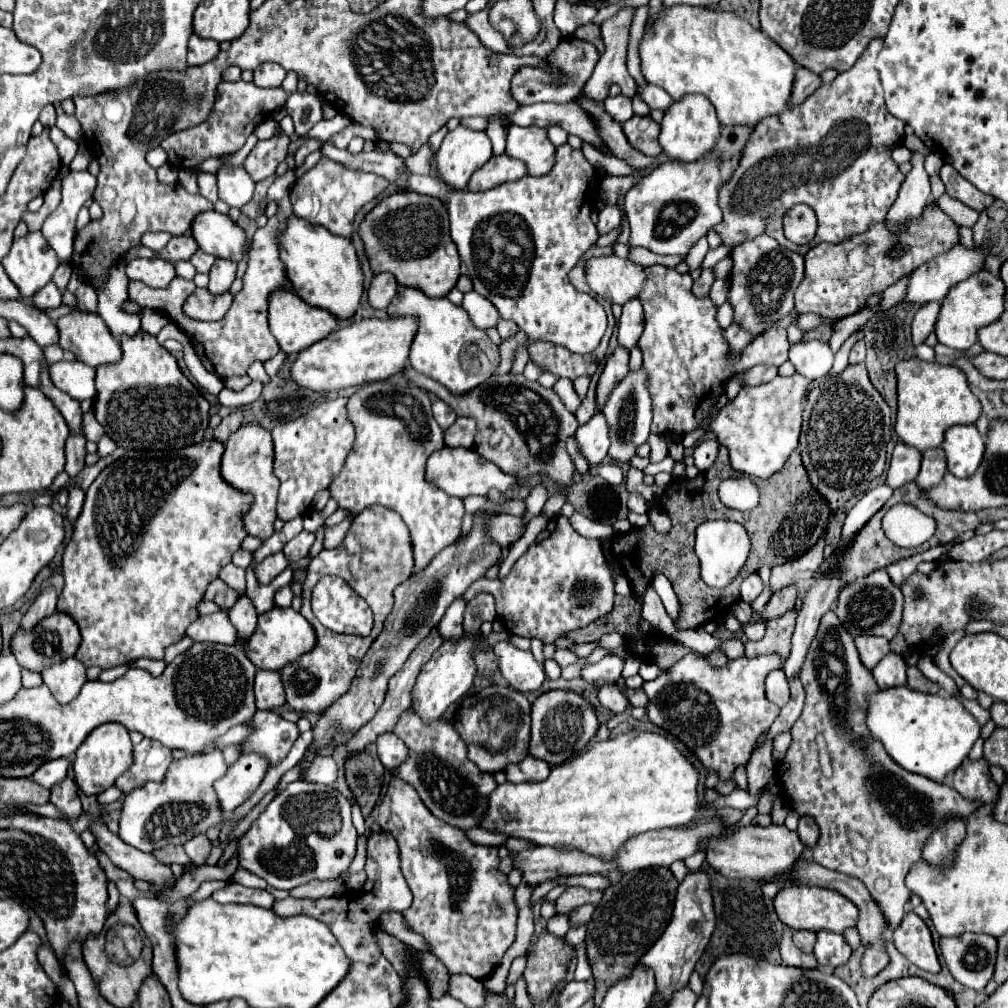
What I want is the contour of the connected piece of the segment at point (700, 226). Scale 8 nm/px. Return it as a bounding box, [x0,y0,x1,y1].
[624,152,722,254]

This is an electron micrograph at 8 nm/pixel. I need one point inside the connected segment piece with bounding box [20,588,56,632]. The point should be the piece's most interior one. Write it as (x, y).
(45, 604)

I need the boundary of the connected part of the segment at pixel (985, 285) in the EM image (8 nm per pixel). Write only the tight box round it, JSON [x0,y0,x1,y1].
[936,270,1004,350]

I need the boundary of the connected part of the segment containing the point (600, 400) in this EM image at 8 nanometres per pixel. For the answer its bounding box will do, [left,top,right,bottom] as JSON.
[596,348,628,410]

